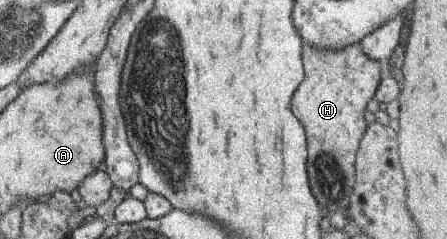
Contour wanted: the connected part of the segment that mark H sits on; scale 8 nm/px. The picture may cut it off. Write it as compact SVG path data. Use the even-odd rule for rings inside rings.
M359 44L339 51L305 48L305 80L293 96L293 114L307 134L307 172L321 210L345 212L357 180L356 154L368 127L365 111L381 82L381 64L363 54Z

